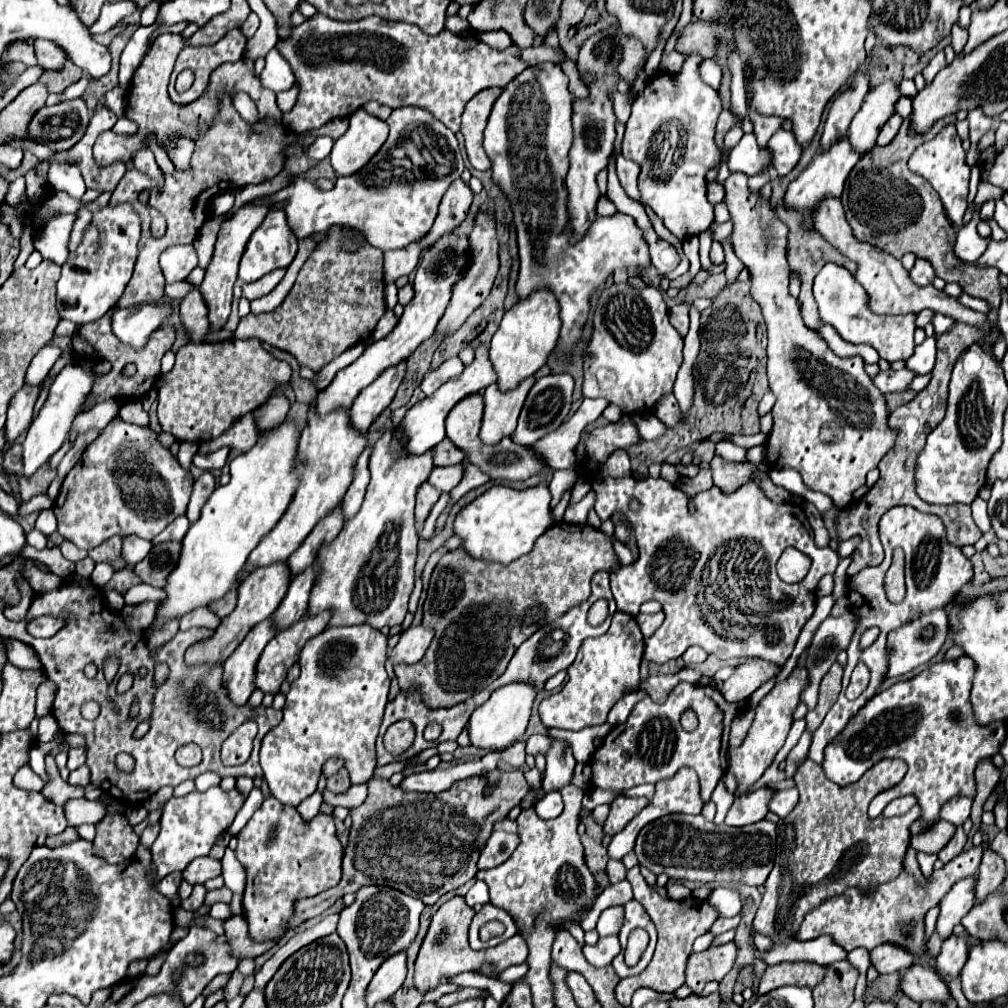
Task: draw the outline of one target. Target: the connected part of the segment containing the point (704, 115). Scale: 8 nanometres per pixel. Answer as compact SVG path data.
M691 53L679 73L655 73L647 79L641 95L635 97L631 107L631 117L627 121L627 131L623 137L623 157L641 165L639 191L643 205L651 207L653 213L663 221L663 225L677 237L687 239L703 233L713 223L713 205L707 201L707 181L705 173L717 167L721 161L721 149L715 145L715 123L721 113L721 99L715 89L705 85L699 77L699 65L703 57Z

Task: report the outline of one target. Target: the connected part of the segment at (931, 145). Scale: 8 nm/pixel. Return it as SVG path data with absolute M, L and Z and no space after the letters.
M955 123L943 127L933 139L919 145L909 159L909 169L931 183L931 187L939 193L951 223L961 225L967 209L967 195L969 195L969 167L965 165L965 153L963 153L962 141L957 135Z

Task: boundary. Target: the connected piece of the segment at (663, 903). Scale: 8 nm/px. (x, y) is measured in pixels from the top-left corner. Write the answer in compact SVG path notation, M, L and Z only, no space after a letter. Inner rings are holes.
M635 865L633 869L627 871L627 881L633 887L633 897L643 905L643 909L649 913L651 921L655 923L659 941L657 941L655 955L653 955L651 963L647 965L647 969L635 977L621 979L619 985L615 987L615 999L621 1005L629 1005L633 993L641 987L657 989L657 993L675 993L685 983L685 965L687 965L687 959L691 955L693 941L699 935L705 935L719 917L717 909L713 909L713 905L709 905L709 901L699 901L693 897L689 897L685 901L671 901L671 899L661 897L657 891L653 891L645 883L643 875L639 873L639 865Z

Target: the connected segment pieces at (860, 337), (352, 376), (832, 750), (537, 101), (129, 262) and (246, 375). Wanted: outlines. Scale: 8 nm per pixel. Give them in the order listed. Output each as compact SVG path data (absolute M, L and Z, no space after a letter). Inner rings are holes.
M827 263L813 281L813 295L819 305L819 317L823 323L835 327L835 331L849 343L867 343L871 345L881 359L887 361L905 361L913 355L913 333L915 333L915 315L875 315L867 309L865 289L855 281L855 277L841 265Z
M459 231L443 233L433 245L423 249L423 255L421 255L417 271L415 271L415 281L413 281L415 297L405 307L405 313L401 315L397 327L393 329L393 333L389 337L369 345L355 363L351 363L349 367L345 367L343 371L337 373L337 377L333 379L333 383L327 389L319 391L317 413L325 415L337 407L349 409L351 403L355 401L355 397L359 395L359 391L365 385L369 385L383 369L401 363L419 347L419 343L429 339L435 333L437 323L441 321L441 317L449 305L453 285L457 281L461 281L461 277L465 277L467 265L469 265L469 237L465 233L459 233Z
M969 657L955 661L941 661L921 671L909 681L899 681L875 695L849 725L825 747L823 771L825 775L845 787L861 779L861 775L877 761L899 757L907 763L907 775L895 787L879 793L869 805L869 817L881 815L887 803L903 795L915 795L921 805L921 819L935 821L943 803L953 795L975 797L973 771L977 761L999 753L1007 735L1007 723L999 721L981 727L973 721L969 691L975 665Z
M541 63L541 65L527 67L503 89L503 93L495 101L489 121L487 121L485 141L483 141L483 147L489 159L493 161L493 167L491 167L493 179L509 197L509 203L515 215L515 227L517 227L517 237L519 237L519 259L521 259L517 295L519 299L525 299L531 291L541 289L541 285L547 285L555 293L561 305L561 321L563 321L561 337L555 347L559 355L567 355L569 351L573 351L577 341L581 339L581 329L589 315L591 293L597 287L605 285L605 279L613 275L617 267L637 271L641 265L649 265L651 261L647 243L643 241L643 233L635 227L635 221L623 213L617 213L613 217L597 217L593 225L589 227L585 239L575 245L569 245L565 175L569 169L569 149L573 141L571 105L573 105L573 95L569 93L569 79L559 65Z
M129 203L105 205L93 213L93 221L89 229L85 229L85 237L81 237L81 245L69 253L63 263L61 279L57 281L57 311L61 319L77 325L93 323L121 299L137 261L139 237L141 219Z
M257 339L187 343L177 351L175 367L163 375L165 383L157 391L161 431L171 433L177 441L203 443L215 439L239 417L263 405L273 395L273 385L287 383L289 377L291 367L271 357Z

